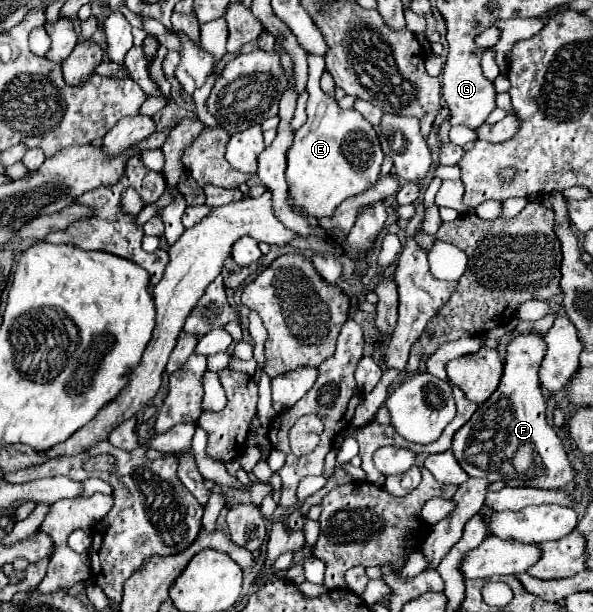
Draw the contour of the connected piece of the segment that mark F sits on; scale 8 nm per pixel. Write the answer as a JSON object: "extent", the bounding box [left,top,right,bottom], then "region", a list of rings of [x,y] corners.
{"extent":[452,332,574,488],"region":[[[526,332],[518,334],[506,346],[504,358],[504,374],[496,388],[496,392],[478,406],[472,418],[462,426],[452,440],[452,452],[458,464],[472,476],[472,478],[486,478],[490,482],[502,480],[506,486],[534,486],[534,488],[564,488],[568,482],[574,480],[574,468],[564,452],[562,440],[554,432],[554,428],[546,422],[546,404],[542,398],[542,390],[538,384],[538,366],[546,356],[546,334],[540,332]]]}

